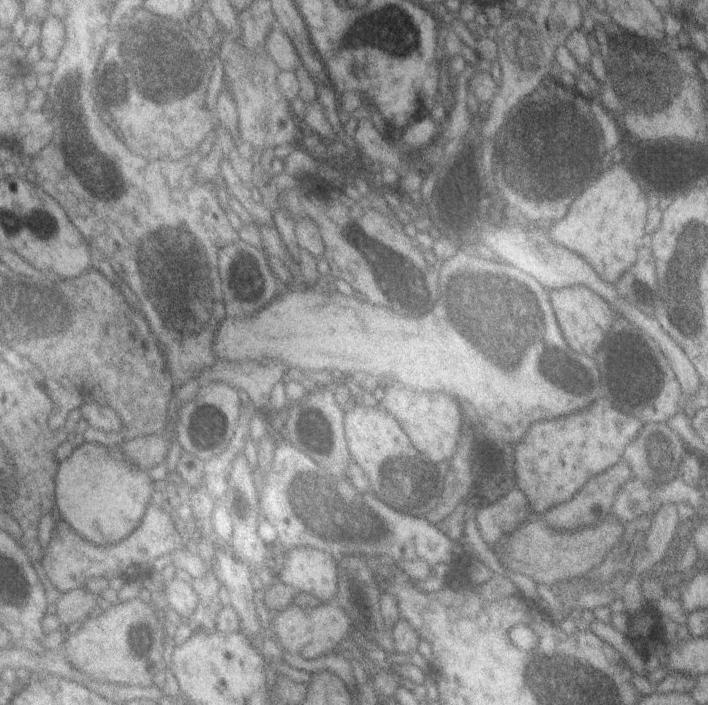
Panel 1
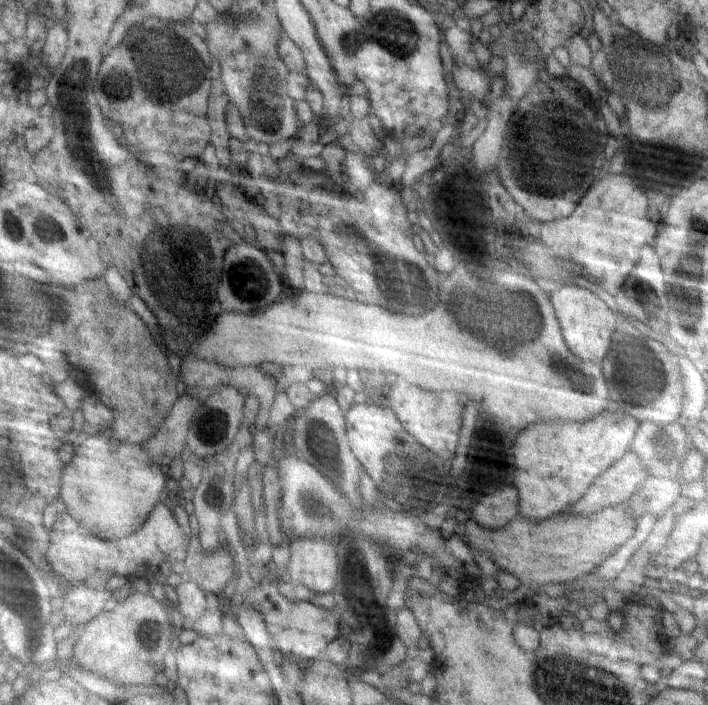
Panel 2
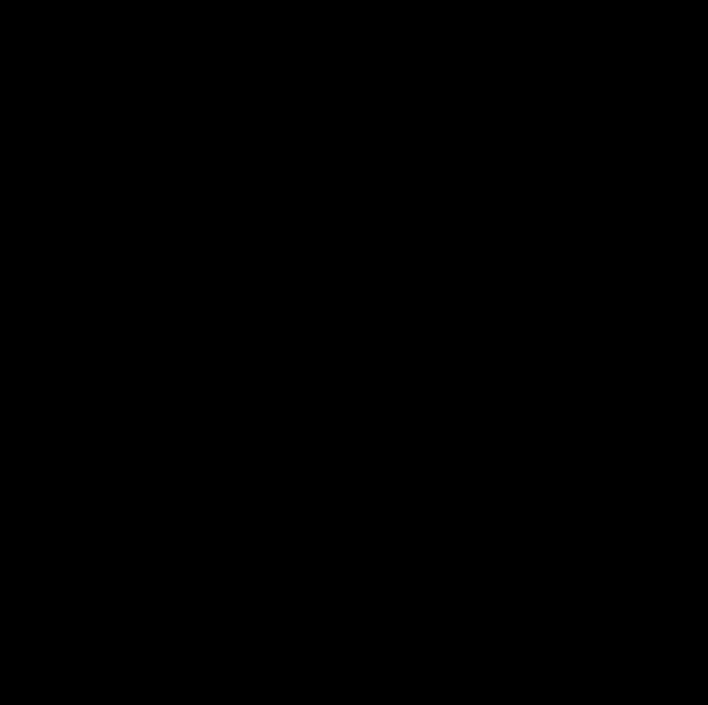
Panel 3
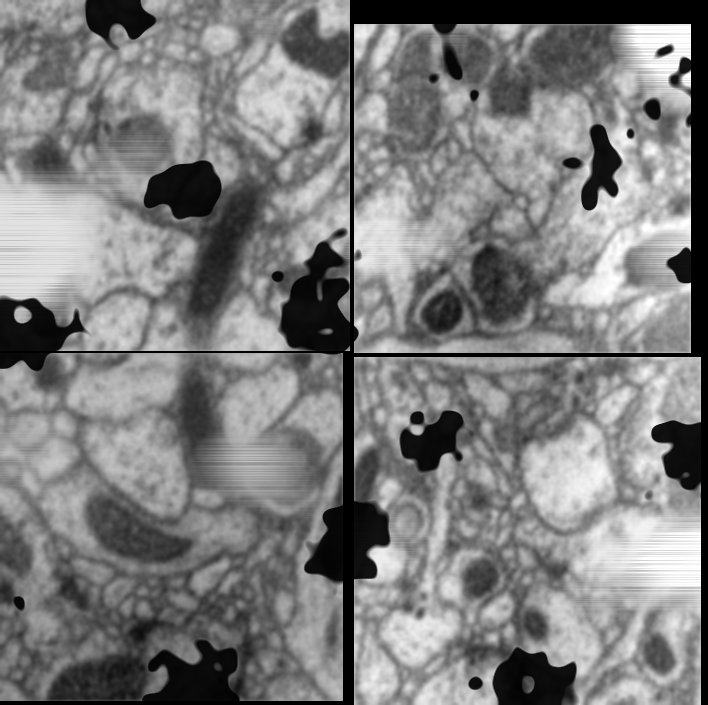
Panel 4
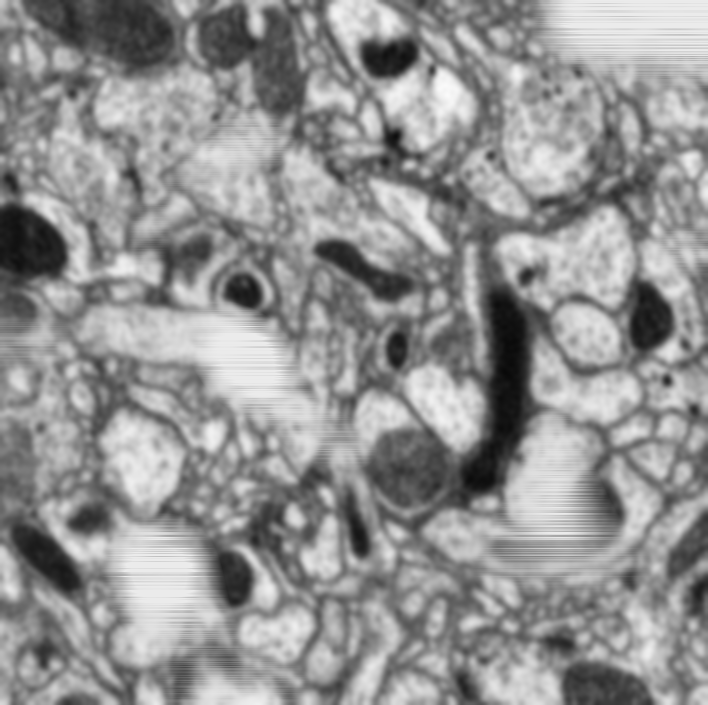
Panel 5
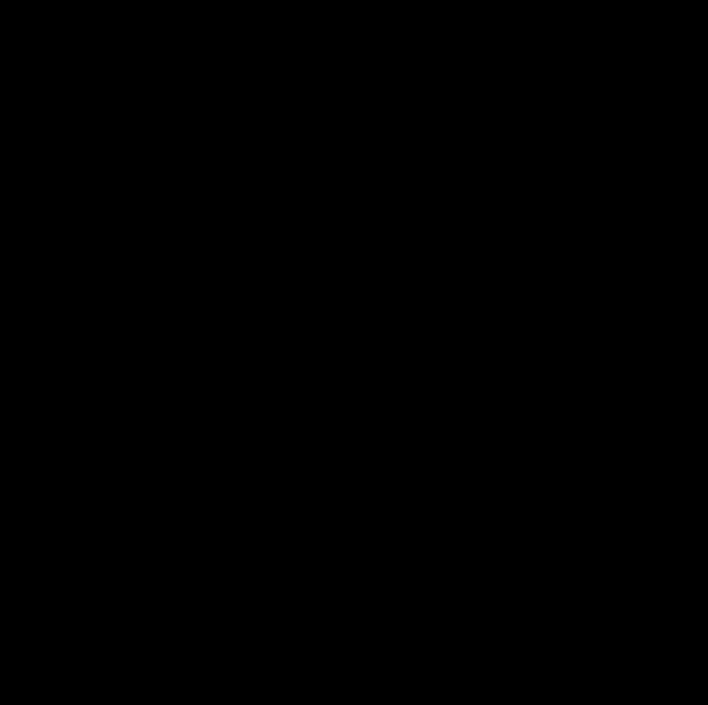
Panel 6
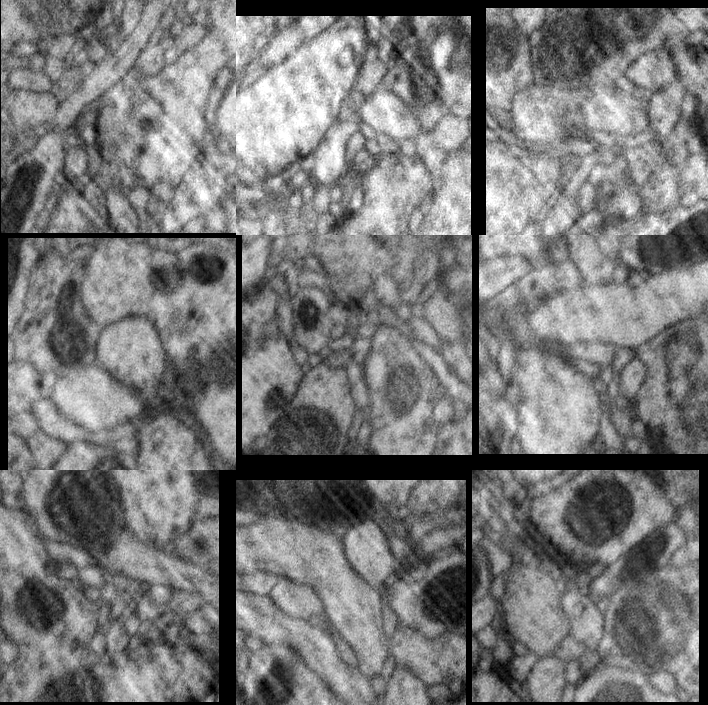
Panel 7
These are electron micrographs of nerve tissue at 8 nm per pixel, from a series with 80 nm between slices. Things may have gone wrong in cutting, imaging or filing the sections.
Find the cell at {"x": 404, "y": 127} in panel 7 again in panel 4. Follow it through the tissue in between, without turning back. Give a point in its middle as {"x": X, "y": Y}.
{"x": 370, "y": 115}

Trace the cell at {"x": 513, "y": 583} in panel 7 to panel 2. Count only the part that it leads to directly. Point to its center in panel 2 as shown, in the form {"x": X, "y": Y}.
{"x": 128, "y": 645}

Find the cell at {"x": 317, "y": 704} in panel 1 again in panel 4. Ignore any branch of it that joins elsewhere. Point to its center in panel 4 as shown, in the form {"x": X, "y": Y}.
{"x": 377, "y": 678}

